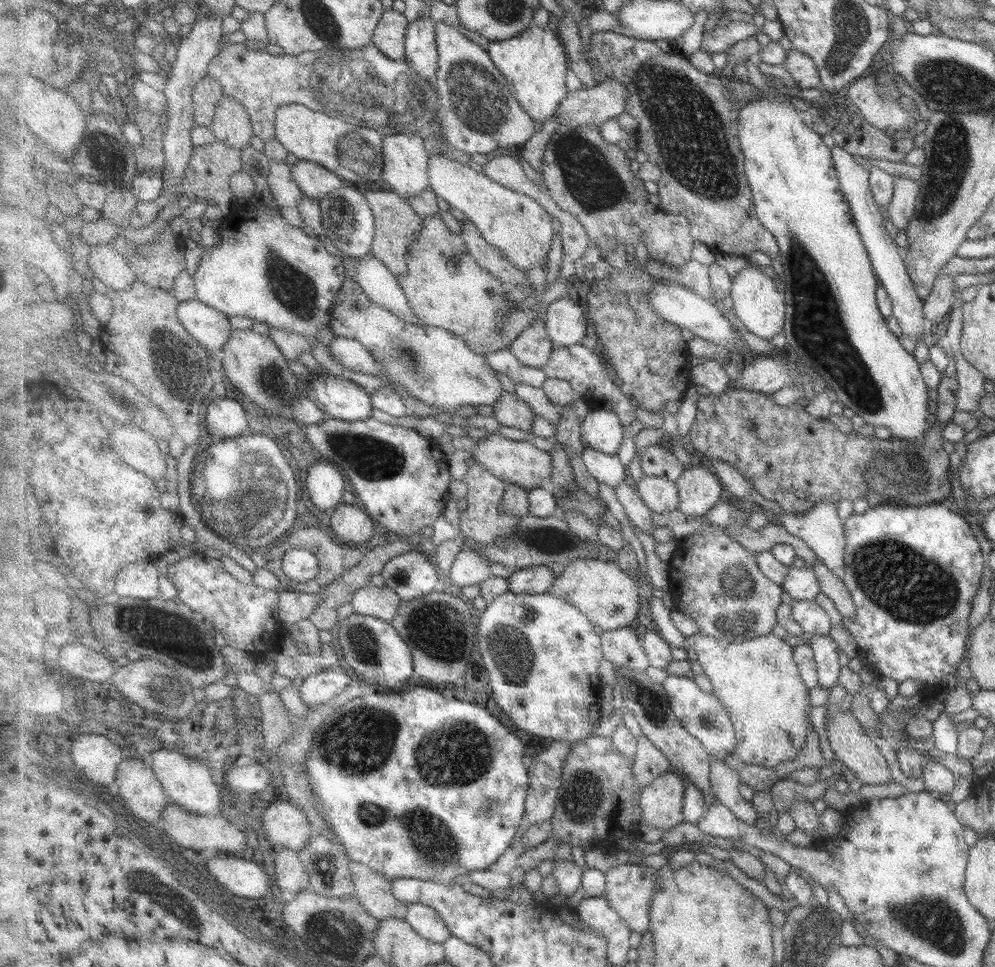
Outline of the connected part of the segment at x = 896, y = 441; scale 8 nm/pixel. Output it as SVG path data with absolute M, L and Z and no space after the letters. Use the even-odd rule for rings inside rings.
M942 375L936 389L936 423L931 428L926 428L921 440L912 441L893 436L882 440L874 436L862 436L856 431L840 432L827 419L812 417L804 402L779 406L772 394L751 392L734 386L717 396L709 394L698 397L697 418L692 423L690 438L694 448L702 451L708 458L718 457L721 461L731 463L743 476L750 479L763 498L776 502L785 514L805 514L822 500L838 505L841 500L855 502L857 498L865 498L870 507L939 503L939 500L951 494L949 459L941 447L940 431L956 411L956 380L953 376Z

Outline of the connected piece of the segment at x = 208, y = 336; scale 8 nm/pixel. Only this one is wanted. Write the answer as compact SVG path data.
M195 298L187 302L180 301L178 315L187 332L191 333L200 345L214 355L222 354L233 330L225 313Z

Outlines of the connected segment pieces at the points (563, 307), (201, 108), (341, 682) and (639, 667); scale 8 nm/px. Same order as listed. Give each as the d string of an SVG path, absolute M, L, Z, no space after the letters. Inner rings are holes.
M568 297L554 300L547 307L546 330L557 347L569 347L587 341L585 310Z
M207 76L196 84L194 90L193 120L196 125L210 127L224 90L219 81Z
M345 660L340 665L331 666L322 672L306 679L299 689L300 698L309 705L332 705L337 694L345 691L349 683L357 683L353 672L348 668Z
M634 626L603 633L603 654L615 668L627 668L645 673L650 660L645 652L641 630Z

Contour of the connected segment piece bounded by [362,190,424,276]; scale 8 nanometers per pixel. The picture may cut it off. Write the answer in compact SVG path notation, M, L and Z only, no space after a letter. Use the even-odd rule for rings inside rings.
M365 191L363 196L367 198L376 218L376 235L374 244L370 250L381 262L384 262L393 274L401 276L408 273L407 250L416 241L416 238L424 230L424 219L407 202L403 201L395 192Z

